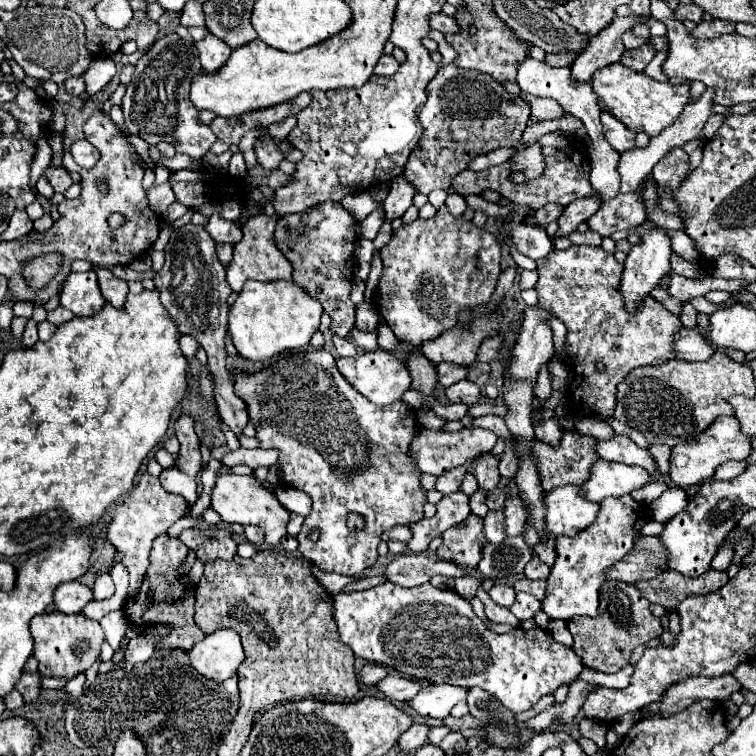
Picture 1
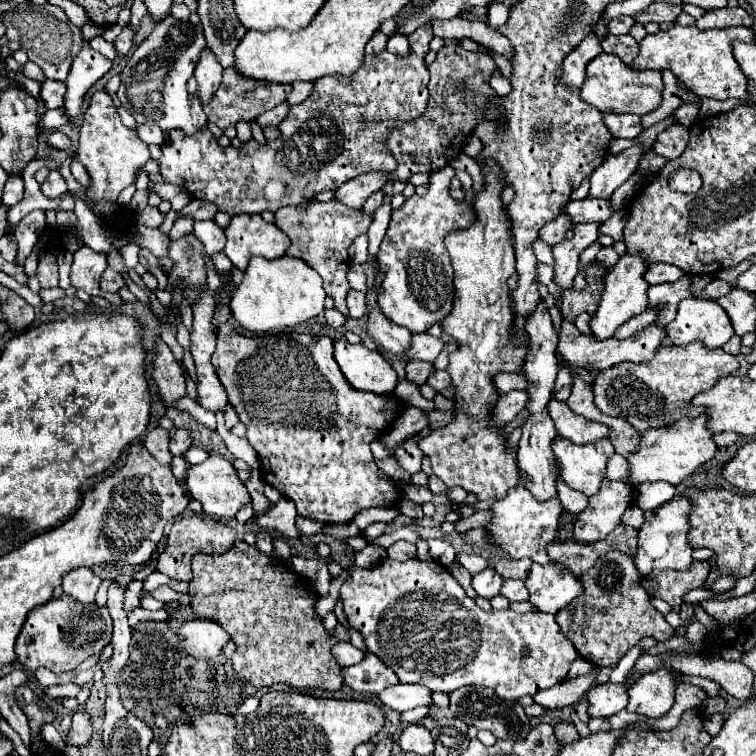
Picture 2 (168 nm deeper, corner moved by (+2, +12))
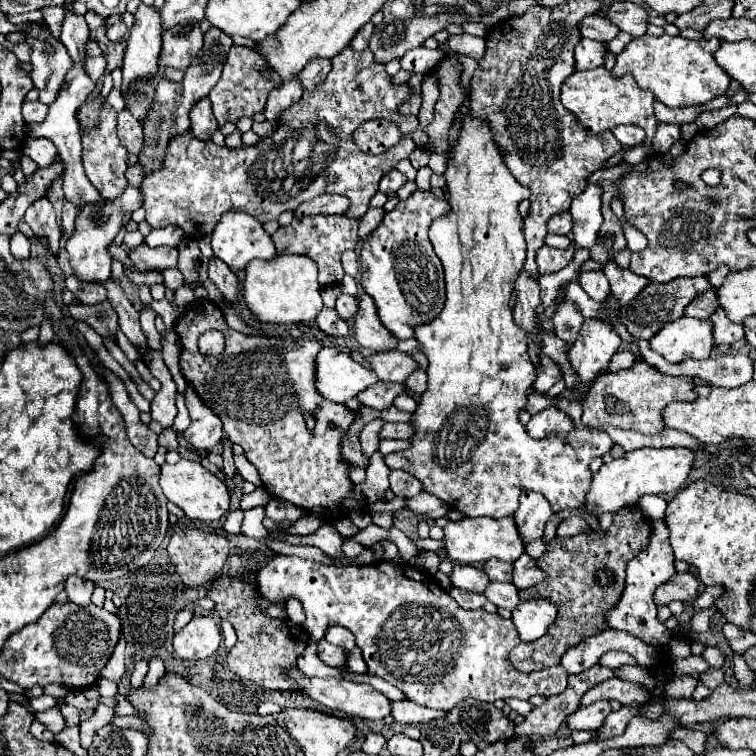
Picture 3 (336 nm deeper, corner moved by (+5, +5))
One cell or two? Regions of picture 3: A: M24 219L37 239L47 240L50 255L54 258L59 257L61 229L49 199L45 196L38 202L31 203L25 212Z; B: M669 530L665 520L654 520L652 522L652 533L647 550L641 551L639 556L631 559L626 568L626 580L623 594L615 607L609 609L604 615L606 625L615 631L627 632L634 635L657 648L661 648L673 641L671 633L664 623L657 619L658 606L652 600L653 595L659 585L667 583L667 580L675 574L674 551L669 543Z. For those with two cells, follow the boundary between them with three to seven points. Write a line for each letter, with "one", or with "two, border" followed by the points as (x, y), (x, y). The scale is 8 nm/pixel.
A: one
B: one

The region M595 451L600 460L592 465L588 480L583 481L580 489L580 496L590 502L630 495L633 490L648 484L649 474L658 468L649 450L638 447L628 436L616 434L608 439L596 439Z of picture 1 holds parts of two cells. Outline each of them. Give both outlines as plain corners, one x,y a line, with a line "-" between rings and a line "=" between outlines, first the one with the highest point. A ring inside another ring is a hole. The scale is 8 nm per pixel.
616,434
612,438
596,439
595,451
601,460
640,466
649,474
658,468
649,450
638,447
628,436
=
600,459
590,468
588,480
583,481
583,484
581,484
580,496
590,500
590,502
599,503
610,497
630,495
633,490
643,488
648,483
649,473
644,468

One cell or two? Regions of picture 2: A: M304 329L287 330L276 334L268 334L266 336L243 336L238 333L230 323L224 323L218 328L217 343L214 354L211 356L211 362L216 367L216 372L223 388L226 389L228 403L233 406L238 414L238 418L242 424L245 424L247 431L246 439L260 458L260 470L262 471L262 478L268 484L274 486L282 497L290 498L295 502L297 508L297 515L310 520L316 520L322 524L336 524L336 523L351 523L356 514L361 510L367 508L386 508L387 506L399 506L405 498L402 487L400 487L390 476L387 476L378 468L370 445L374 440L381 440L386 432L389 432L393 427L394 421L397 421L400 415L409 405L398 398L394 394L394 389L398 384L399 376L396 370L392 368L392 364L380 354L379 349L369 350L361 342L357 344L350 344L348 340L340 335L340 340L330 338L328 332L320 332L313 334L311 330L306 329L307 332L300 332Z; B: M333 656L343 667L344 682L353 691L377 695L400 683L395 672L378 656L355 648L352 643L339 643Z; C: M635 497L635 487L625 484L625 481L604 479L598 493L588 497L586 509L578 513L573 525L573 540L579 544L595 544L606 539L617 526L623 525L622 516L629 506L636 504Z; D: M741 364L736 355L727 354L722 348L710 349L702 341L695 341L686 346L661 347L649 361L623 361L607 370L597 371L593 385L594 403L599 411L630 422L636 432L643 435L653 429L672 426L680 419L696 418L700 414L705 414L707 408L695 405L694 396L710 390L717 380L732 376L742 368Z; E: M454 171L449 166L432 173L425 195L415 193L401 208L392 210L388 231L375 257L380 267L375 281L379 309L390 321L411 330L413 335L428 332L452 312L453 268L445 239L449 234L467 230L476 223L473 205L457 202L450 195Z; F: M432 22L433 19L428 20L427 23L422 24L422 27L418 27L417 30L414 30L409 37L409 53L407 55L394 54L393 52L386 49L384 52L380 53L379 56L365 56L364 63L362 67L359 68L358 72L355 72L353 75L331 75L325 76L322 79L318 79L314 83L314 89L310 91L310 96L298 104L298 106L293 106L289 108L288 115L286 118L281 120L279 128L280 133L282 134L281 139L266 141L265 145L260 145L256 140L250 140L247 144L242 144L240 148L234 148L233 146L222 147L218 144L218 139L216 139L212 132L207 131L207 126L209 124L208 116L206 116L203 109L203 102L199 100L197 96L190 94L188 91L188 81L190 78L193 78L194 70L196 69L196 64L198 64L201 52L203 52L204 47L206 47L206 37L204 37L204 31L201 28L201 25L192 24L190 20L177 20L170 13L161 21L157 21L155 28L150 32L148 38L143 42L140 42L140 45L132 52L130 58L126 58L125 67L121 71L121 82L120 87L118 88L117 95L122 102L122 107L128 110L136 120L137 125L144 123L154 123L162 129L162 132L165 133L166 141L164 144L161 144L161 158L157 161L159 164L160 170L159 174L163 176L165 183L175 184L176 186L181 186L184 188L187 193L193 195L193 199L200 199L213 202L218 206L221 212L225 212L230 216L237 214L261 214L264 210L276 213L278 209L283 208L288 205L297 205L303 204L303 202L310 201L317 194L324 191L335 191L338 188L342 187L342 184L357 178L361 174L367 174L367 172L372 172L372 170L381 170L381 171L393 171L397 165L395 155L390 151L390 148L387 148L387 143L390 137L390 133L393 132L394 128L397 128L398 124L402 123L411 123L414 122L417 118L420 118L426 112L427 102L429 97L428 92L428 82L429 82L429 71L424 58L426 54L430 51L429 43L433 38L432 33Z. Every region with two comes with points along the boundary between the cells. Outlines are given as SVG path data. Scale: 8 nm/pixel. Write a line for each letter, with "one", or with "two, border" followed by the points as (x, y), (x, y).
A: two, border (334, 338), (332, 341), (333, 357), (341, 373), (351, 385), (363, 391), (393, 393)
B: two, border (367, 652), (360, 663), (343, 667)
C: one
D: one
E: one
F: two, border (205, 130), (200, 130), (191, 135), (187, 135), (182, 130), (171, 130), (165, 133)

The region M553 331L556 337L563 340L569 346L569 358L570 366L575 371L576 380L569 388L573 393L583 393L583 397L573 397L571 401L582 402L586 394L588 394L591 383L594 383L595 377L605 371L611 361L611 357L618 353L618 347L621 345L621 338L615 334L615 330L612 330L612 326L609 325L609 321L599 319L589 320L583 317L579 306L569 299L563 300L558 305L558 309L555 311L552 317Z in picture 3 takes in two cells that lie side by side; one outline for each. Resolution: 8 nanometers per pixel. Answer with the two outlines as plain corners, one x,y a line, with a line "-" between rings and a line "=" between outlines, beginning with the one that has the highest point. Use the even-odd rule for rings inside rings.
569,299
563,300
552,317
554,335
570,347
577,340
585,321
586,317
583,317
577,304
=
599,319
583,322
577,340
569,347
570,366
575,371
576,380
569,388
573,393
583,393
583,397
573,397
571,401
582,402
588,394
591,383
595,377
605,371
611,361
611,357
618,353
621,338
612,330
609,321

